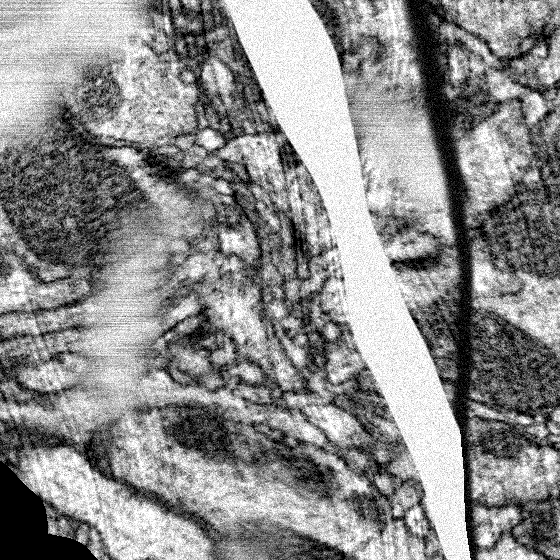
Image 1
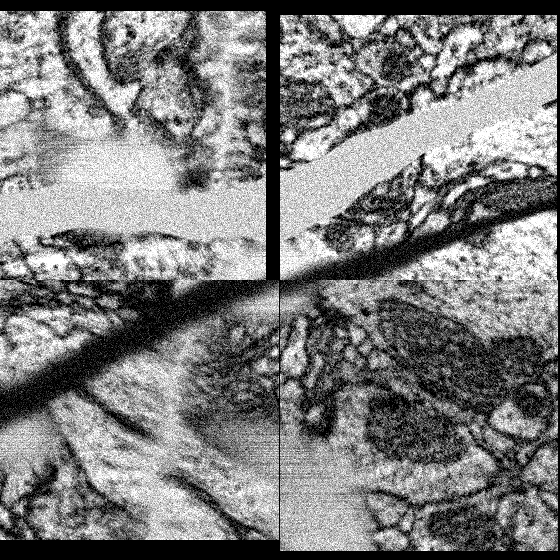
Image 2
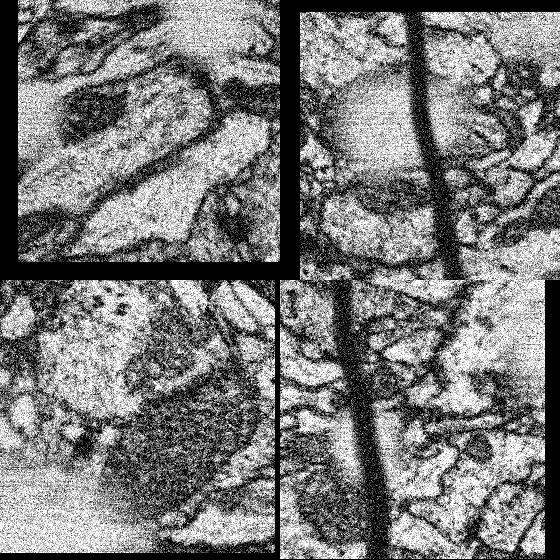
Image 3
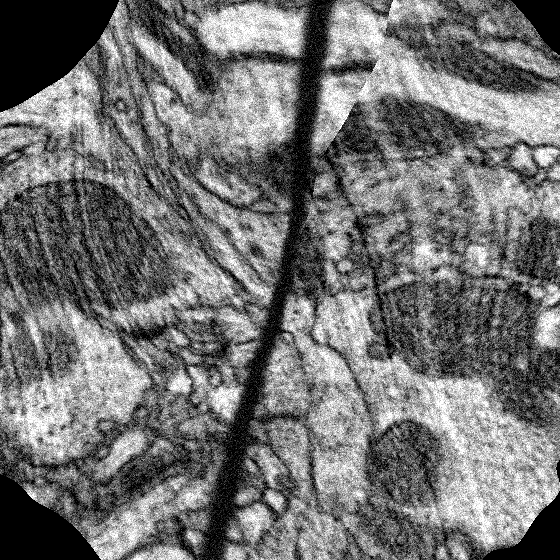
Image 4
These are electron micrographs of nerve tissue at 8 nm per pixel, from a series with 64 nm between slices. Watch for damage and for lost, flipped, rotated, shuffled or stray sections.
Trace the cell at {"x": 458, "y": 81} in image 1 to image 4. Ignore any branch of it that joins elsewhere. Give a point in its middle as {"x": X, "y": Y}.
{"x": 254, "y": 519}

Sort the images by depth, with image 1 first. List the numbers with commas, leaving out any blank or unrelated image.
1, 3, 4, 2

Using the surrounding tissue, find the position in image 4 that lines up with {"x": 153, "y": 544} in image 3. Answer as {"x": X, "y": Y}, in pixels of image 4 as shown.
{"x": 145, "y": 192}

